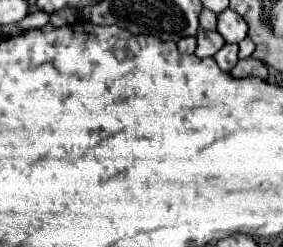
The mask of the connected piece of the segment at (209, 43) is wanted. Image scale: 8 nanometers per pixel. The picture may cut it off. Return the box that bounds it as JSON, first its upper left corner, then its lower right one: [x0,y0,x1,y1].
[195,30,225,58]

